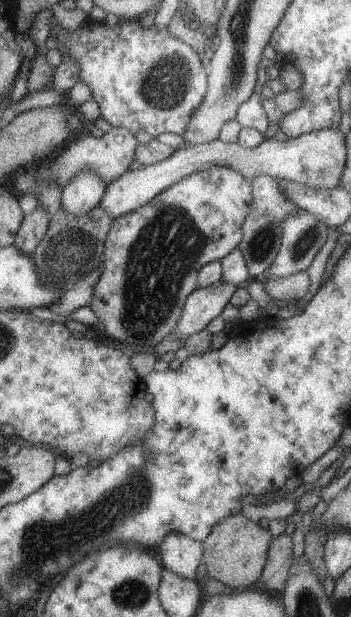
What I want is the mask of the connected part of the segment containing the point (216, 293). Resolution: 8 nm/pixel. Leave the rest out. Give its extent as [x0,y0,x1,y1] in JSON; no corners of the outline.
[170,280,237,339]

